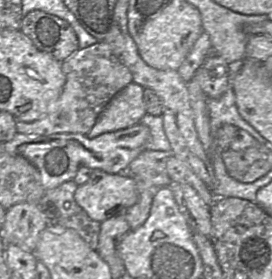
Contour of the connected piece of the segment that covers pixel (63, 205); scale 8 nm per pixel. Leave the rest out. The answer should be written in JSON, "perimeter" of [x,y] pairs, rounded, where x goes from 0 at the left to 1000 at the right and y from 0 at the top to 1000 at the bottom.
{"perimeter":[[[268,645],[235,652],[213,670],[176,681],[143,724],[173,810],[224,810],[268,821],[338,896],[357,896],[371,799],[338,789],[272,713],[287,663]]]}

